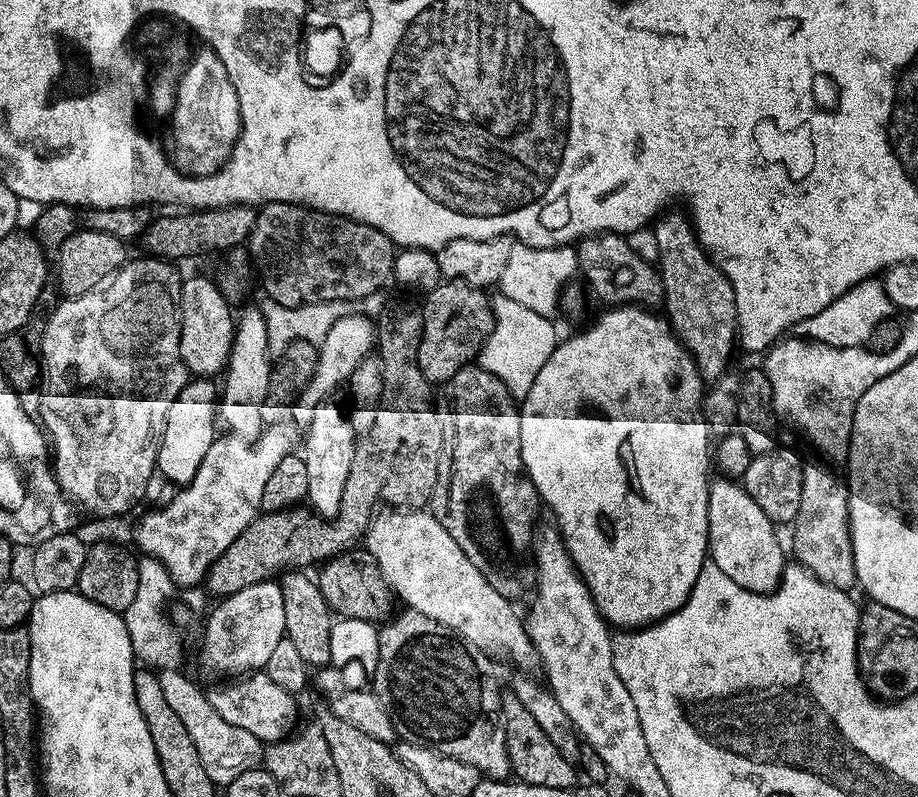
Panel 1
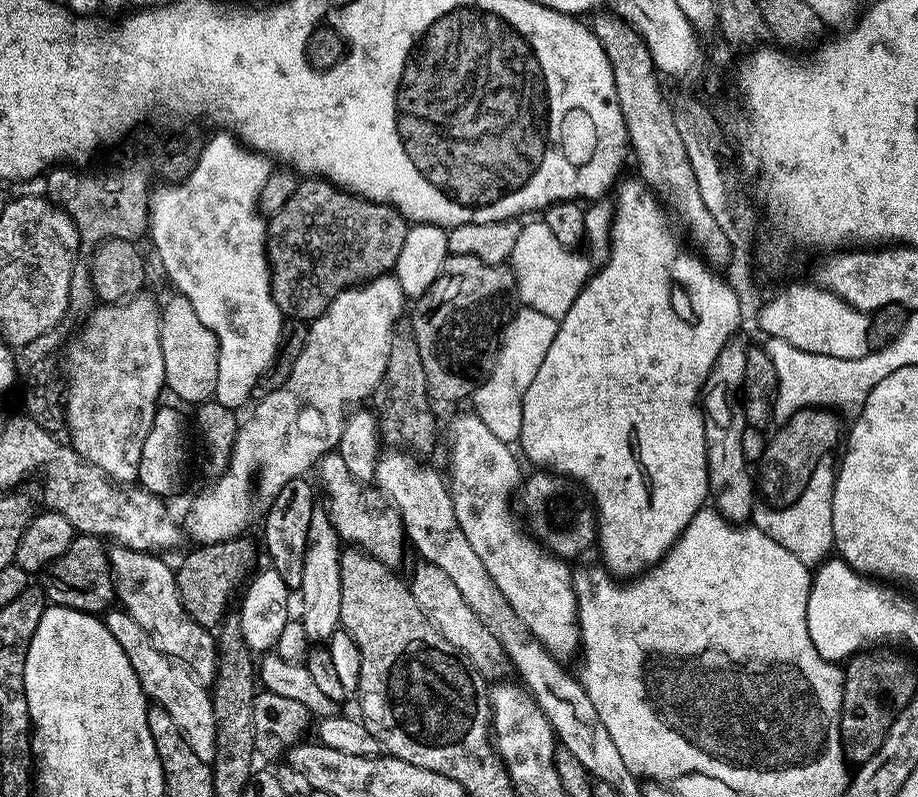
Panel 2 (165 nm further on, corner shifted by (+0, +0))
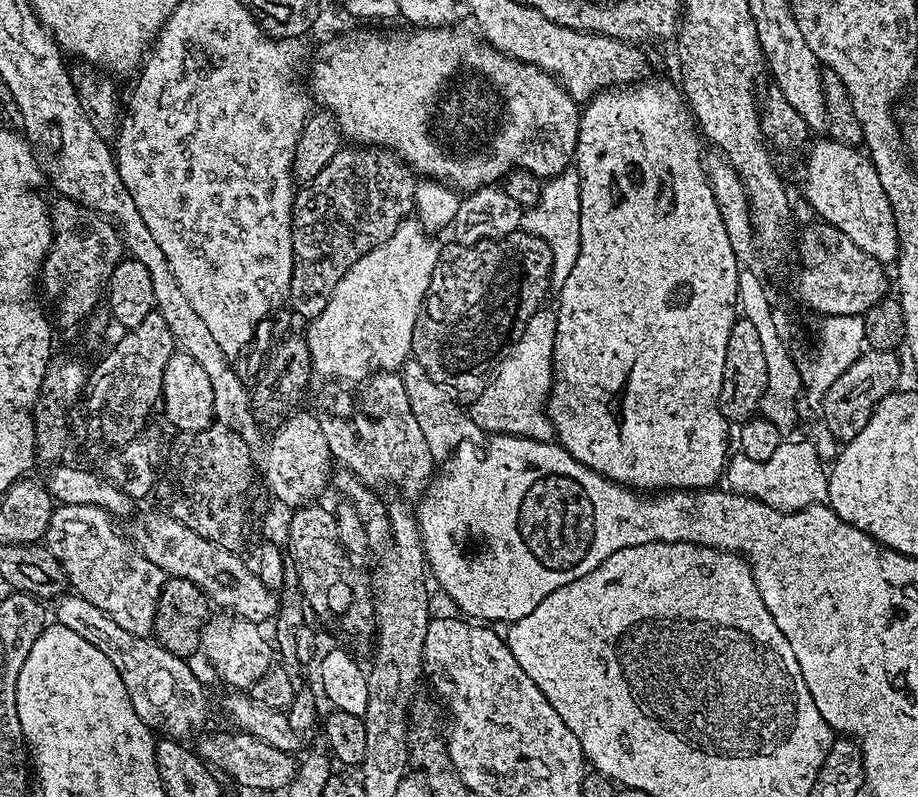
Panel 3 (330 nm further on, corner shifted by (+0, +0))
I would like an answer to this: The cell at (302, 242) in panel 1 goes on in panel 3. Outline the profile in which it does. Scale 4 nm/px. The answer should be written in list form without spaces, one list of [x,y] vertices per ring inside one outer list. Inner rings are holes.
[[[383,146],[341,147],[340,152],[334,154],[334,158],[330,158],[330,162],[326,162],[326,166],[319,172],[318,178],[314,178],[310,183],[303,185],[295,193],[292,201],[292,273],[290,274],[290,290],[287,298],[290,308],[292,304],[293,310],[298,315],[305,316],[305,321],[308,322],[311,322],[316,316],[320,316],[322,310],[326,310],[326,302],[330,302],[330,298],[334,294],[334,286],[338,286],[338,282],[342,282],[342,274],[346,274],[346,270],[350,270],[350,266],[354,266],[354,262],[358,262],[358,258],[362,258],[370,250],[382,246],[382,242],[386,242],[386,238],[390,238],[394,234],[394,230],[398,230],[401,222],[413,215],[417,181],[417,173],[413,172],[408,167],[407,162],[401,156],[396,155],[391,148]]]

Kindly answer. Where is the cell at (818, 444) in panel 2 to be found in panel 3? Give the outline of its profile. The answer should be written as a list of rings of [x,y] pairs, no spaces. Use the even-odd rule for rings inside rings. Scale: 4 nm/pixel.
[[[865,351],[825,393],[821,415],[831,436],[836,438],[838,443],[853,441],[873,416],[878,402],[897,391],[902,374],[898,357],[896,352]]]

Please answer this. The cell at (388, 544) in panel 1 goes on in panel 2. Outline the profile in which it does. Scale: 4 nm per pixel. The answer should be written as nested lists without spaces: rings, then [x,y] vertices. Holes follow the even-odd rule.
[[[333,450],[321,456],[318,465],[320,484],[328,499],[326,511],[336,527],[341,541],[369,552],[374,558],[389,566],[396,566],[406,548],[403,520],[387,496],[375,486],[362,486],[346,470],[339,451]]]

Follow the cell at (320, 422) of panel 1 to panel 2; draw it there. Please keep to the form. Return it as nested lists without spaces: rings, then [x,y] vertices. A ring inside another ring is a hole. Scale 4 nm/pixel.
[[[317,510],[310,518],[308,545],[306,546],[306,570],[302,570],[302,586],[298,590],[298,596],[300,596],[298,618],[306,630],[309,641],[327,642],[340,628],[340,615],[342,614],[341,551],[342,541],[327,511]]]

